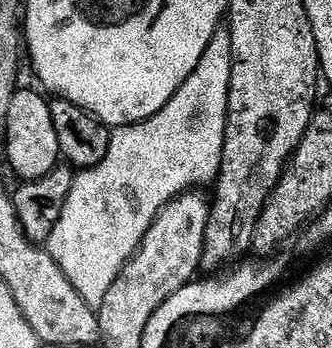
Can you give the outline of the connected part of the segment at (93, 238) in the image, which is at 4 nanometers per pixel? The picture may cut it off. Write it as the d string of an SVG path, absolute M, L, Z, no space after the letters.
M221 29L214 33L210 45L206 45L206 53L202 53L202 61L198 61L198 69L194 69L194 73L190 73L190 77L186 77L186 81L178 89L178 93L174 93L172 100L158 113L154 113L154 117L144 119L141 123L132 123L129 127L115 128L110 137L110 150L106 153L102 165L85 167L76 175L74 185L70 189L70 197L66 197L66 205L62 209L62 217L58 217L58 221L54 225L54 233L50 233L46 250L54 257L54 261L58 261L62 273L66 273L70 285L74 285L74 289L78 289L78 293L86 301L86 305L90 305L93 309L99 309L102 301L106 297L106 292L110 290L110 285L114 285L118 273L122 273L122 269L128 264L130 257L134 257L134 253L142 245L142 237L146 237L150 225L158 217L160 210L162 210L171 199L177 199L179 195L183 195L185 191L204 189L207 183L208 186L215 184L216 177L220 174L222 145L226 137L226 113L228 112L228 90L230 89L231 68L232 42L230 41L227 30Z

